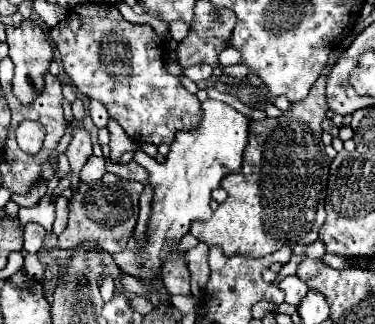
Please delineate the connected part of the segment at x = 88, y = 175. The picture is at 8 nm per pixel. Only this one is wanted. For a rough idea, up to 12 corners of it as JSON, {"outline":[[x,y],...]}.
{"outline":[[91,155],[79,173],[85,183],[95,183],[105,173],[103,157]]}

